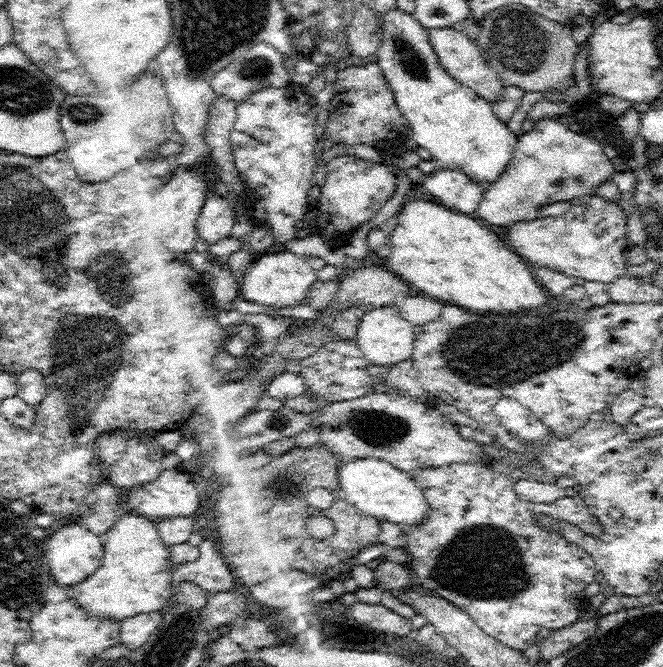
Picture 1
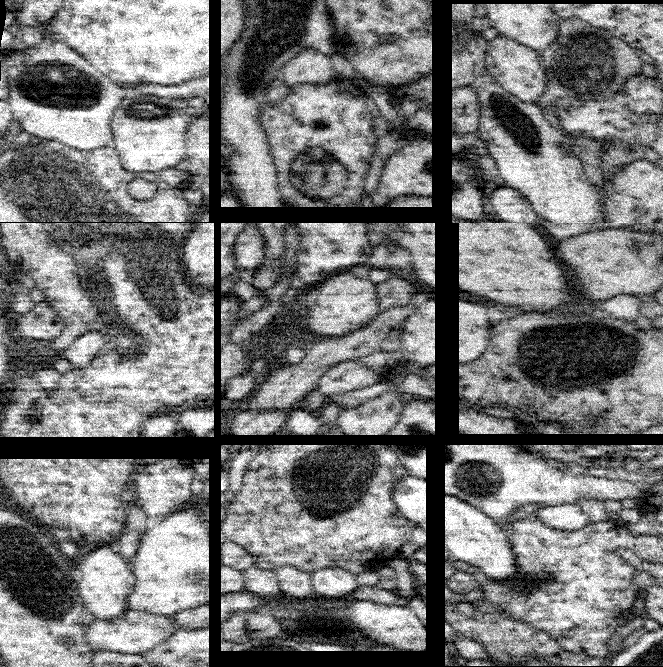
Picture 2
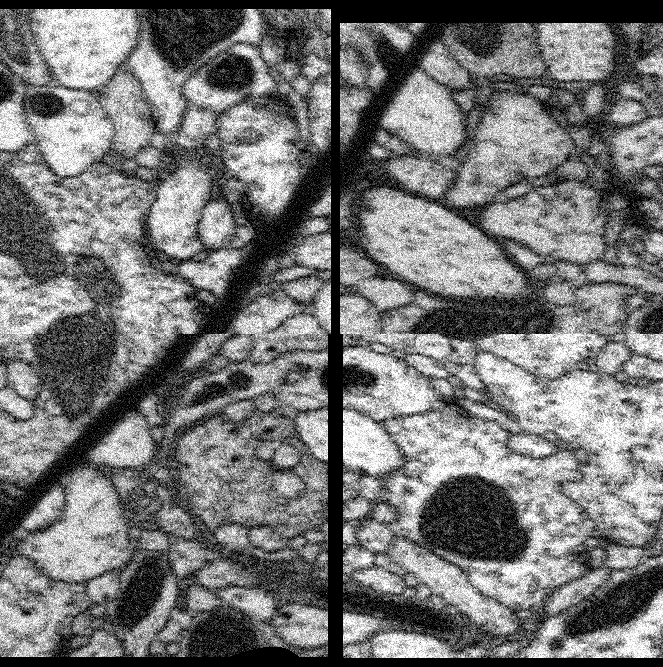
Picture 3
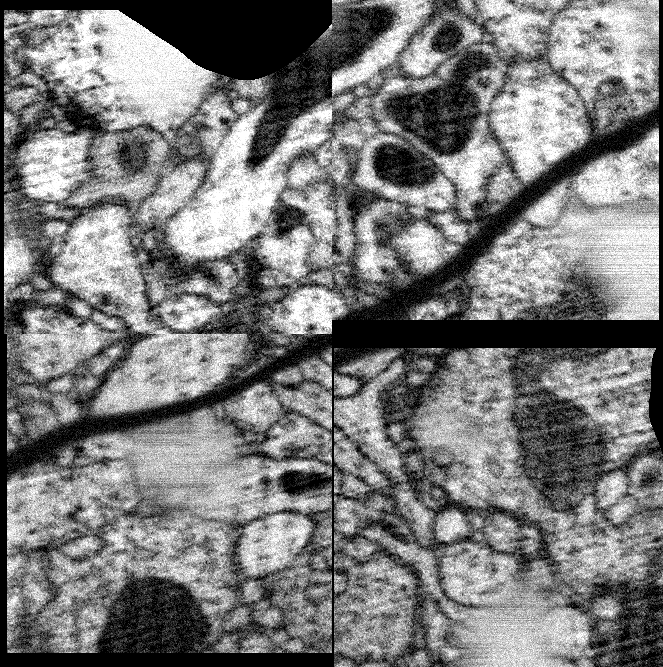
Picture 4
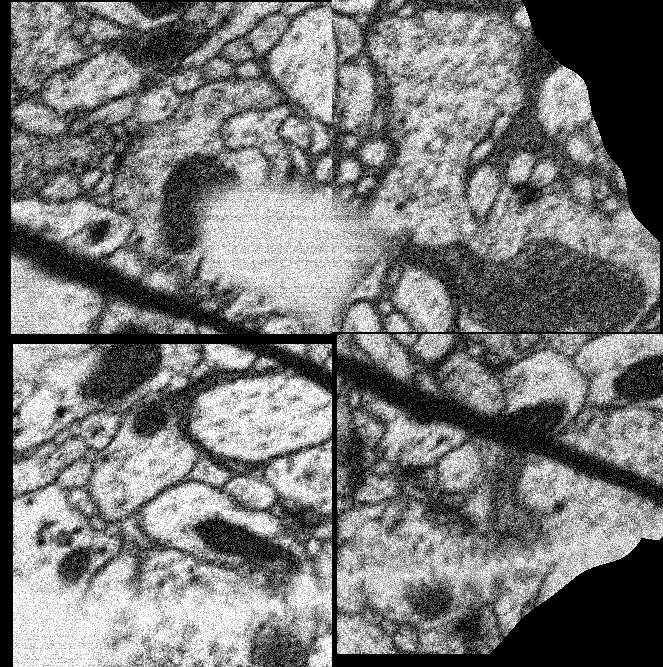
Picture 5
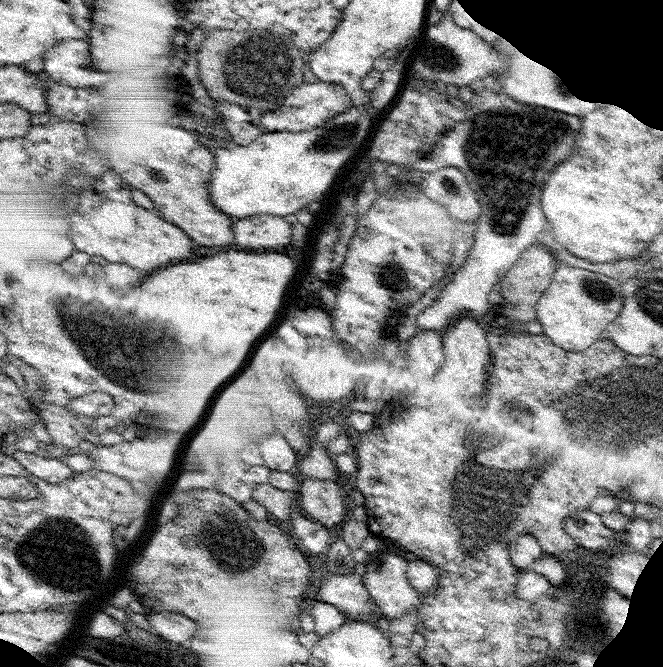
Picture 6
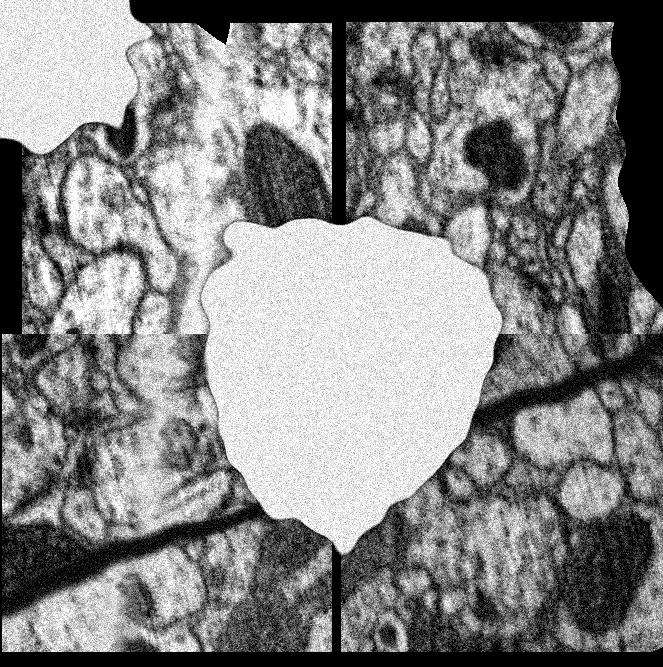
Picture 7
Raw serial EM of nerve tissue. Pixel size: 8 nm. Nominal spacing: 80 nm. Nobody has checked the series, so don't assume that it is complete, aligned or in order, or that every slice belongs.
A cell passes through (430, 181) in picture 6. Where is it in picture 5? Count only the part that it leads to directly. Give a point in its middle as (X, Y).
(461, 470)

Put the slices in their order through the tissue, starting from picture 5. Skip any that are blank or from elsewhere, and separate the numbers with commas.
5, 2, 7, 6, 1, 3, 4

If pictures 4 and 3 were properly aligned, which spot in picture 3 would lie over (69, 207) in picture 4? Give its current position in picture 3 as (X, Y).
(551, 85)

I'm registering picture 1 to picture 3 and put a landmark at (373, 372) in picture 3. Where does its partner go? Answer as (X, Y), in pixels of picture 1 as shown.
(399, 420)

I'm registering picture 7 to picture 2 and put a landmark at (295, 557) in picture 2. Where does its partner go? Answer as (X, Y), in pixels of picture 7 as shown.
(554, 343)

